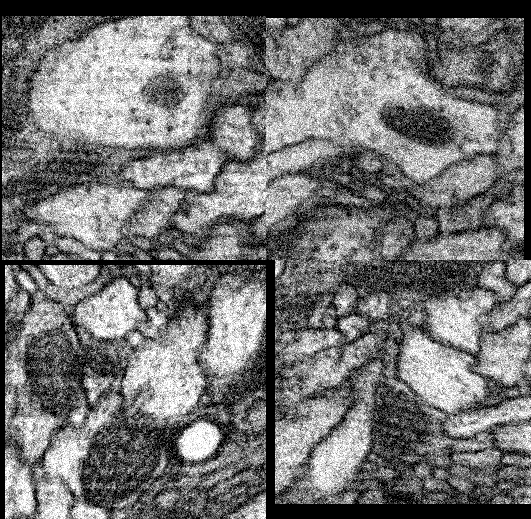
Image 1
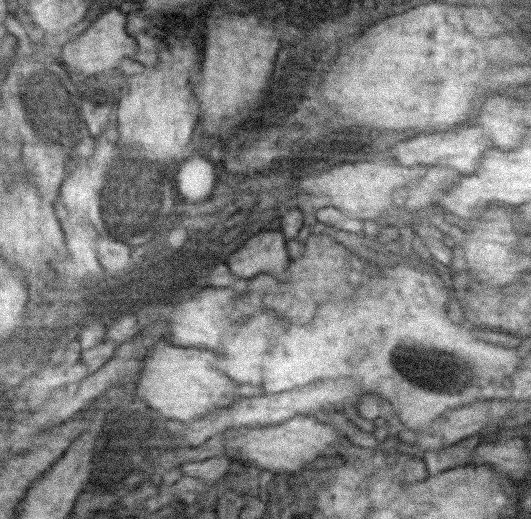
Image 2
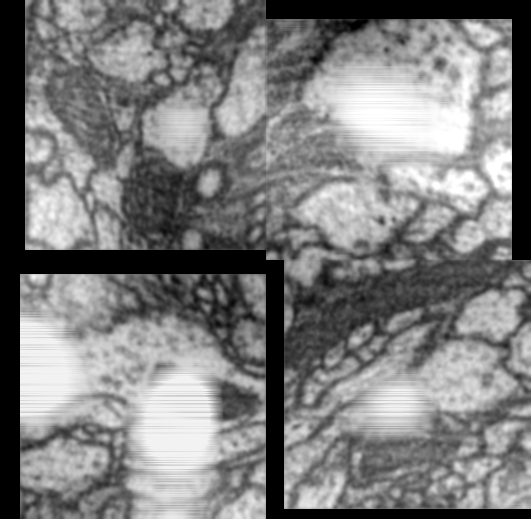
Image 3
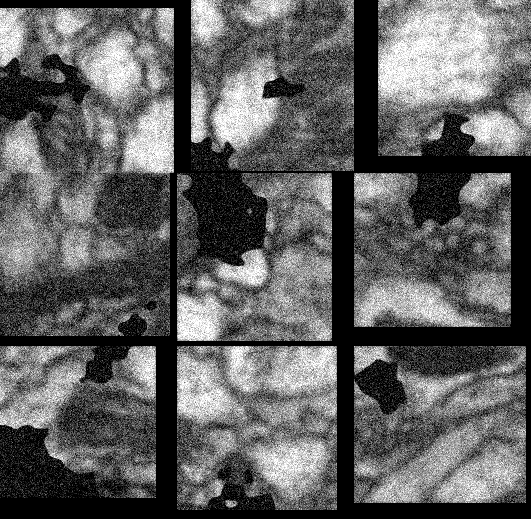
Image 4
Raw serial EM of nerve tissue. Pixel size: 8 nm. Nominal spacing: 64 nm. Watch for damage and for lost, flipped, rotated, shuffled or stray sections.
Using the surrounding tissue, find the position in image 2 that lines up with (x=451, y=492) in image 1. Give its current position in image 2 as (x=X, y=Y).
(x=178, y=506)

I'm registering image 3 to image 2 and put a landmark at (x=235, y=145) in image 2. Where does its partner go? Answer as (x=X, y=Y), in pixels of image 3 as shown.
(x=251, y=145)

